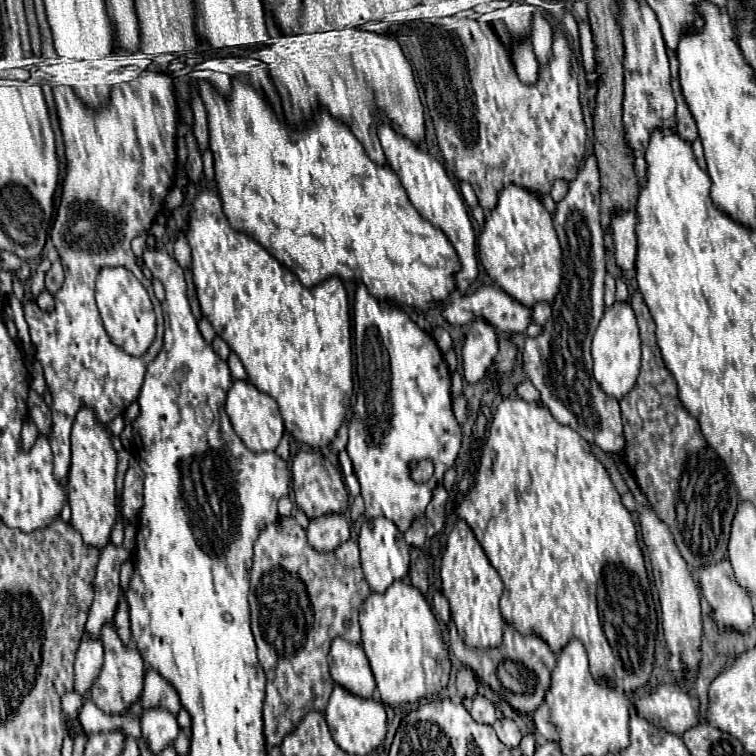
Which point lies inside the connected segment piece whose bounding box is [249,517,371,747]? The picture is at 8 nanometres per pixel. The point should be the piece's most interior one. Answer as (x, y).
(291, 581)

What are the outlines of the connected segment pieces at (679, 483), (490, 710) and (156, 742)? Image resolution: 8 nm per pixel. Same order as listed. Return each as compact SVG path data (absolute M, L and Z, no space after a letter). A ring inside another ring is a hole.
M639 291L631 295L631 307L641 329L643 361L637 385L619 401L627 439L625 463L657 517L669 527L689 569L707 567L719 563L727 555L727 541L739 495L723 461L701 437L697 419L679 401L675 379L665 367L655 341L655 321ZM641 411L645 417L641 417Z
M477 695L473 699L473 707L471 707L471 717L477 721L477 723L487 723L487 725L493 725L497 721L495 717L495 707L489 699L485 699L483 695Z
M143 711L141 715L141 737L147 749L157 755L167 745L171 745L179 735L179 725L175 715L169 711Z

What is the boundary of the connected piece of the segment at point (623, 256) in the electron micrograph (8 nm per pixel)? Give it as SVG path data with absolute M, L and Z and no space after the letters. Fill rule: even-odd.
M635 211L613 215L611 231L613 231L613 241L615 241L615 259L621 269L635 267L635 253L637 253L635 227L637 227Z

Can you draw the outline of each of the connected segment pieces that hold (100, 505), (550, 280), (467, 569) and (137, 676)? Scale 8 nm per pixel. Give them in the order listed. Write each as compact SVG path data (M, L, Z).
M91 407L79 409L71 431L71 467L67 477L67 497L71 505L71 525L83 535L83 541L93 547L109 543L109 533L115 525L115 471L117 453L111 443L109 429L95 417Z
M509 185L499 195L499 205L487 215L479 235L479 259L491 279L525 307L553 303L561 285L561 245L551 213L523 187Z
M457 521L443 553L441 563L442 593L449 601L451 619L467 647L499 647L505 621L499 611L499 599L503 593L503 581L495 567L489 563L485 551L475 539L471 527L465 521Z
M109 623L101 627L101 639L105 647L105 663L97 681L91 685L91 699L103 713L121 715L131 709L131 705L139 699L139 691L143 691L143 659L135 647L123 647L121 639L117 637L115 629L109 627Z

